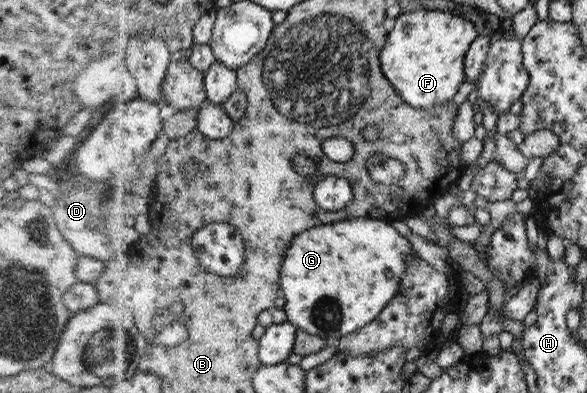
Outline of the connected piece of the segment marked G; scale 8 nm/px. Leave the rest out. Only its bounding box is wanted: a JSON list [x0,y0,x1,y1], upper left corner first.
[282,218,414,342]

